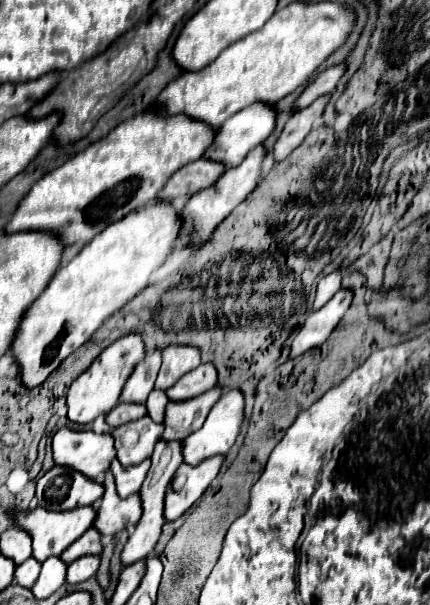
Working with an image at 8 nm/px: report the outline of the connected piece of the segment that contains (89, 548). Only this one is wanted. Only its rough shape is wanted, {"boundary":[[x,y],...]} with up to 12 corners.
{"boundary":[[88,529],[60,559],[70,565],[82,555],[100,555],[100,533]]}

